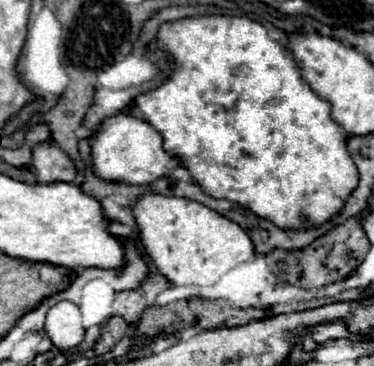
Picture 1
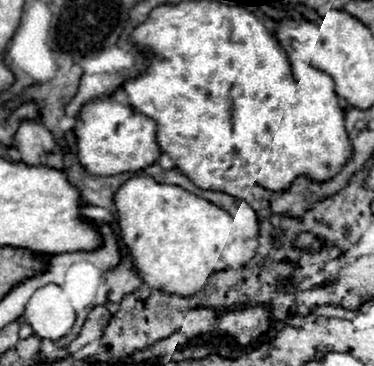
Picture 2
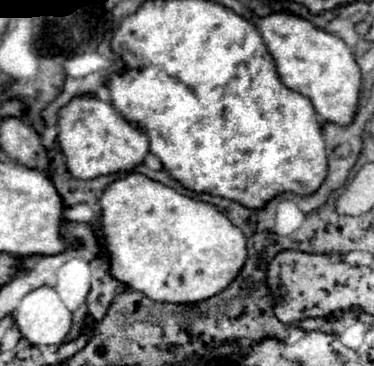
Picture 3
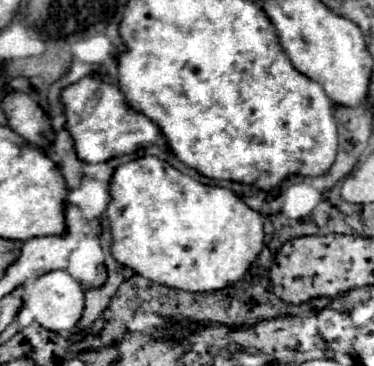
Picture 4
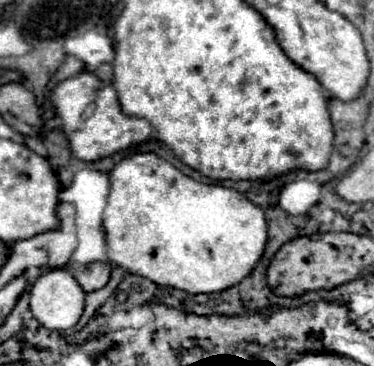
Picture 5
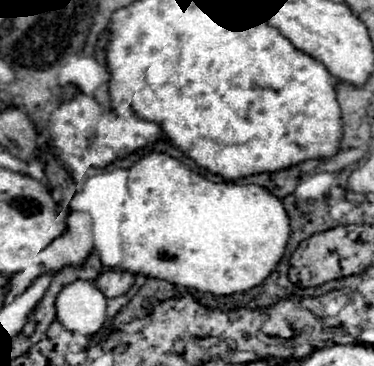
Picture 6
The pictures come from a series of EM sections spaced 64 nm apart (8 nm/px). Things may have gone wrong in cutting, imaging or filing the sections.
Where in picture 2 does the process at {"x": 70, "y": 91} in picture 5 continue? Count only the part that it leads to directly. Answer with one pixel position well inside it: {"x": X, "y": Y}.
{"x": 113, "y": 139}

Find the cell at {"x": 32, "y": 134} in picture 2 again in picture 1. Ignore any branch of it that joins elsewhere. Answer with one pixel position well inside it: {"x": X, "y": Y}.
{"x": 52, "y": 165}

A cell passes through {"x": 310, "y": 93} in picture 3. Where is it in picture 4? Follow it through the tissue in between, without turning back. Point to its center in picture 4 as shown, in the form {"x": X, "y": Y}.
{"x": 323, "y": 46}

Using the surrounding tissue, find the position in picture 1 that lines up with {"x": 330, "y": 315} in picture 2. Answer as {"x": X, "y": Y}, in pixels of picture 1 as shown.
{"x": 337, "y": 340}

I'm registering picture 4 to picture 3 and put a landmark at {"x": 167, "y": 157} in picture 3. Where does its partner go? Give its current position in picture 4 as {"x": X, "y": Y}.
{"x": 180, "y": 143}

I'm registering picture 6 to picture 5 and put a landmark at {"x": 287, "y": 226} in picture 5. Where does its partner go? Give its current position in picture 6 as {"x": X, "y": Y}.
{"x": 306, "y": 222}

